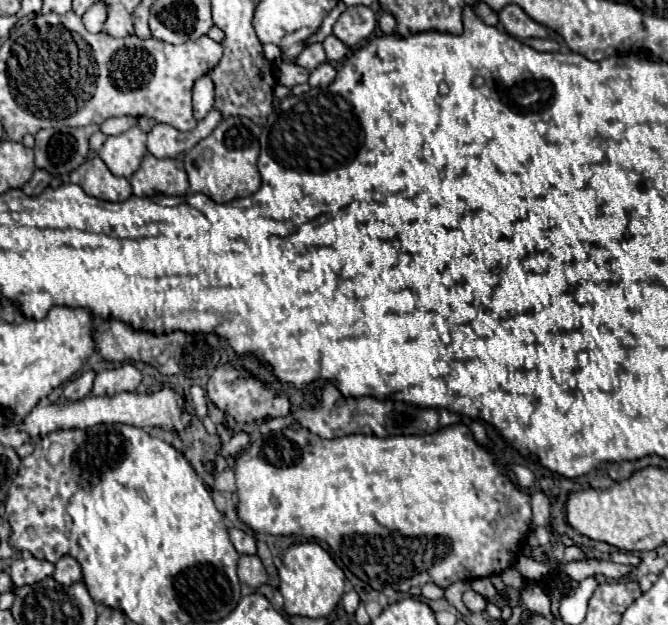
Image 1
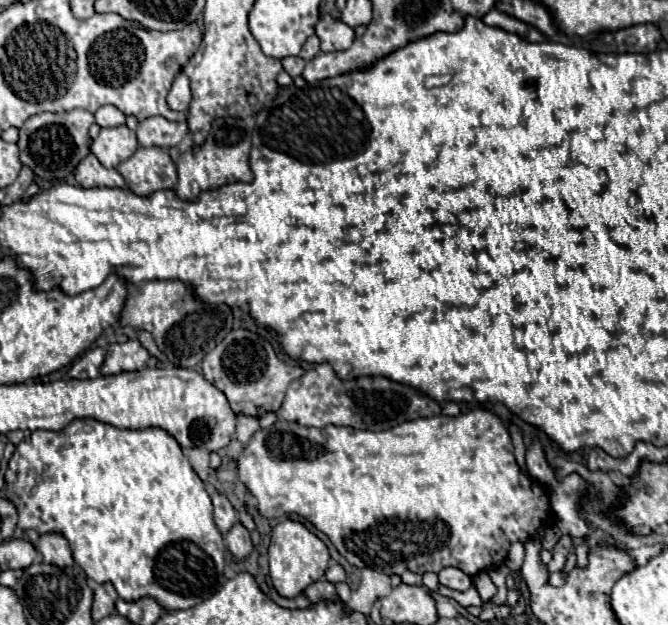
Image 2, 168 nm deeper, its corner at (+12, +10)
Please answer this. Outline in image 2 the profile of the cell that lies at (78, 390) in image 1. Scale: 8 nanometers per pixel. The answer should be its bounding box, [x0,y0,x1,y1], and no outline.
[70,347,104,379]

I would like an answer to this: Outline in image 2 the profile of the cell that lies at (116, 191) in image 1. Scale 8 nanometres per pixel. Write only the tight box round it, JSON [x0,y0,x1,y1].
[74,153,128,189]

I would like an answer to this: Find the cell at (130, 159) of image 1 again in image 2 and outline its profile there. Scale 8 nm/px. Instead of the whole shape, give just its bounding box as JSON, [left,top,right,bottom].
[92,125,138,169]

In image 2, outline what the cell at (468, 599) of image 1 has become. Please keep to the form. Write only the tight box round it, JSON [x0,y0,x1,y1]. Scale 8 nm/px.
[438,567,472,591]

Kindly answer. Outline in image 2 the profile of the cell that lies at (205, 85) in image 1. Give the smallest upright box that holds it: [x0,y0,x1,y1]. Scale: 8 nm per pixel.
[168,73,192,113]

